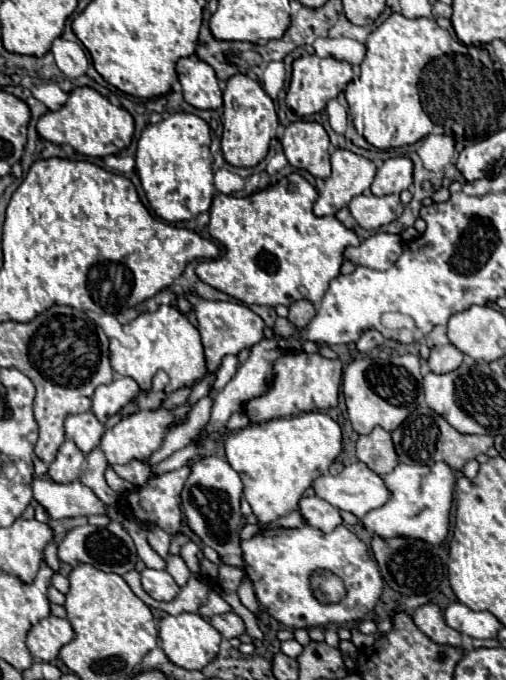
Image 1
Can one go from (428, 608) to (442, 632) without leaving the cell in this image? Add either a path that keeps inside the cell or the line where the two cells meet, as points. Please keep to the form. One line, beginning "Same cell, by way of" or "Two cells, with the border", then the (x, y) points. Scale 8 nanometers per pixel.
Same cell, by way of (434, 621)

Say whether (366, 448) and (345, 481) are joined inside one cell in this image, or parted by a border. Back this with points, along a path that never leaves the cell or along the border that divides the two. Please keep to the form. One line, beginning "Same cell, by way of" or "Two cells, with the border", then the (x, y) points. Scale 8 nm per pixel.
Two cells, with the border (357, 459), (365, 463), (365, 465), (368, 465), (371, 469), (374, 469), (375, 473), (378, 473), (379, 475), (383, 476)

